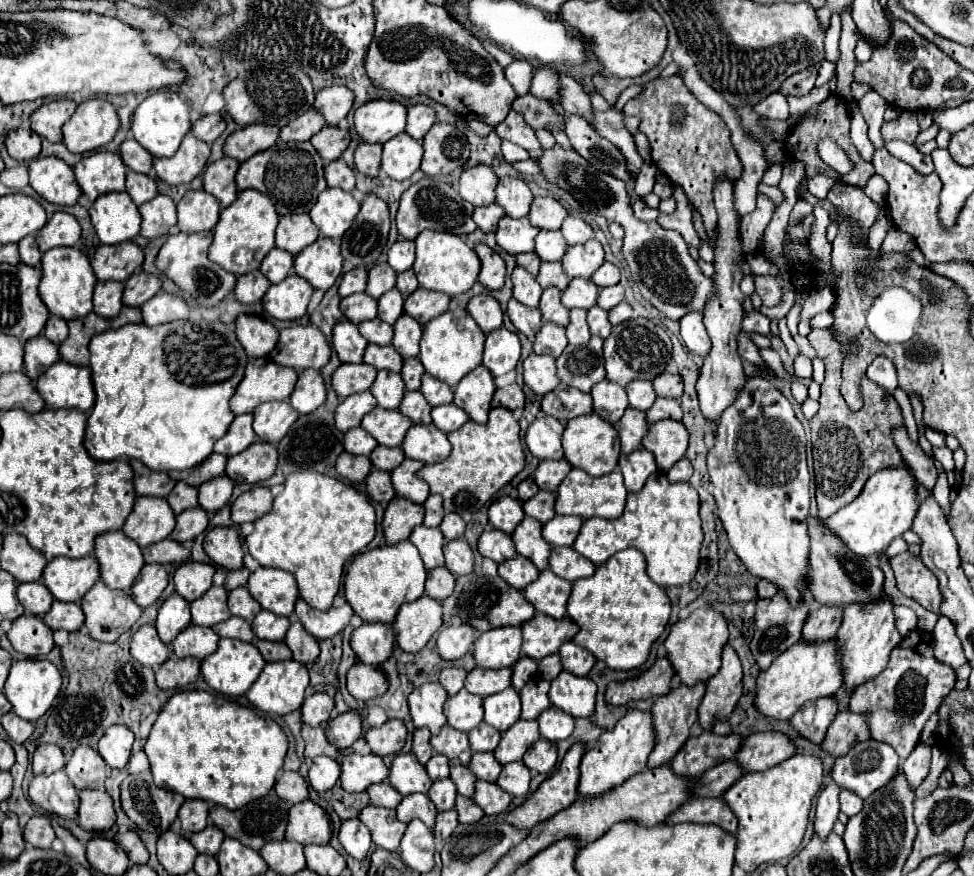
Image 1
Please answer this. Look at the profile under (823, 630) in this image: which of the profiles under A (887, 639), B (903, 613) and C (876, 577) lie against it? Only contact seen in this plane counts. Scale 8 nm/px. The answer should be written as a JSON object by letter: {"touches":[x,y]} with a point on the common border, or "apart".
{"A":{"touches":[841,622]},"B":"apart","C":{"touches":[830,606]}}

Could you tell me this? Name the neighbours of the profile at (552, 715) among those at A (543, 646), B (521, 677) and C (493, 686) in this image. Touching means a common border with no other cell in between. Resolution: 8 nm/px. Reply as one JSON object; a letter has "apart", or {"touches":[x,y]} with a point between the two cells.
{"A":"apart","B":"apart","C":"apart"}

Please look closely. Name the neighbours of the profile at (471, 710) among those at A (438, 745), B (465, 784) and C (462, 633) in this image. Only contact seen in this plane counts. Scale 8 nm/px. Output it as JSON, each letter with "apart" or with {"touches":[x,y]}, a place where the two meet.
{"A":{"touches":[456,728]},"B":"apart","C":"apart"}

